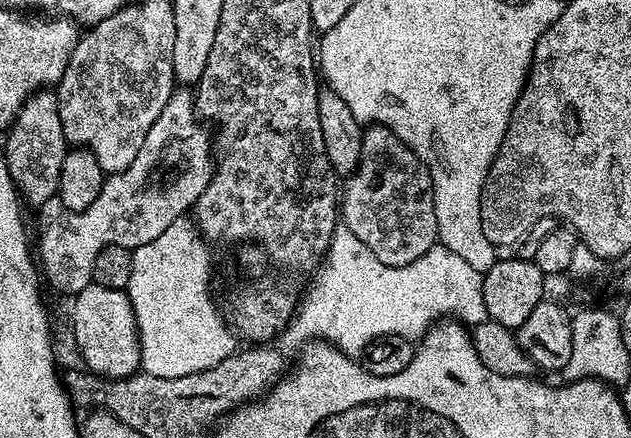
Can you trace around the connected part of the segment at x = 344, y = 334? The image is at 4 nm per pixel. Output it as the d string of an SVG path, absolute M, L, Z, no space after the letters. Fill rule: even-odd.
M345 225L337 226L323 264L314 272L316 280L298 303L298 310L286 328L286 335L297 339L300 345L309 341L331 343L345 355L355 356L363 352L371 339L383 335L397 335L413 341L419 340L431 329L433 323L445 317L455 317L465 325L475 325L488 320L484 300L484 276L468 261L443 246L434 246L422 257L408 265L391 267L381 261Z

